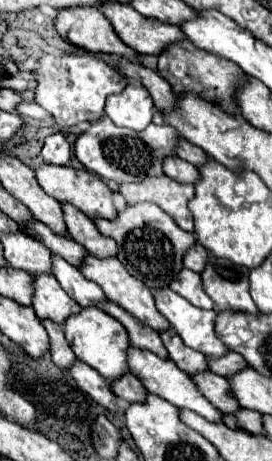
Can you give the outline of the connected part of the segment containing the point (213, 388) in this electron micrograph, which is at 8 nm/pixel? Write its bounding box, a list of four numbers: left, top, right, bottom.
[191,372,239,412]

